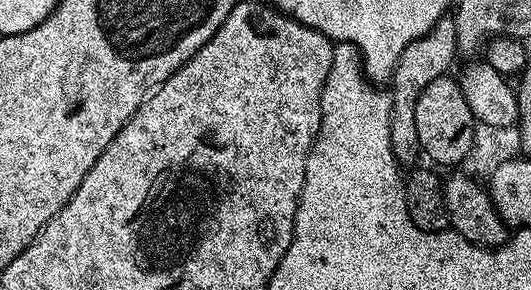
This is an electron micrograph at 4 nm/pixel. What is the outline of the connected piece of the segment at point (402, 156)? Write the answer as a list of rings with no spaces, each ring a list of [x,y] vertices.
[[[452,16],[441,18],[421,39],[415,40],[405,47],[397,61],[389,82],[389,92],[391,94],[390,105],[390,146],[396,161],[401,165],[414,164],[417,155],[420,156],[422,149],[417,132],[416,107],[417,99],[420,98],[421,91],[433,83],[433,80],[446,76],[450,67],[458,56],[456,47],[457,35],[455,20]]]

